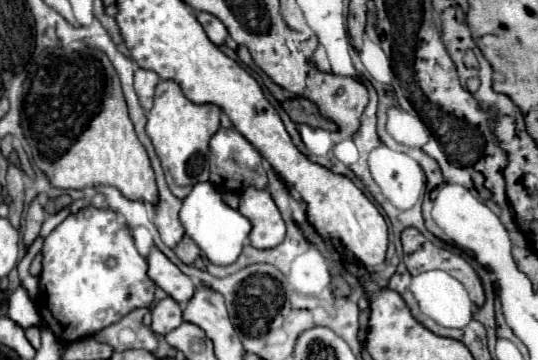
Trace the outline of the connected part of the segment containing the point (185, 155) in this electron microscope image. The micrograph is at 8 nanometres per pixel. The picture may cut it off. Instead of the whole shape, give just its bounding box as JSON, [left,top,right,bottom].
[147,81,221,199]

